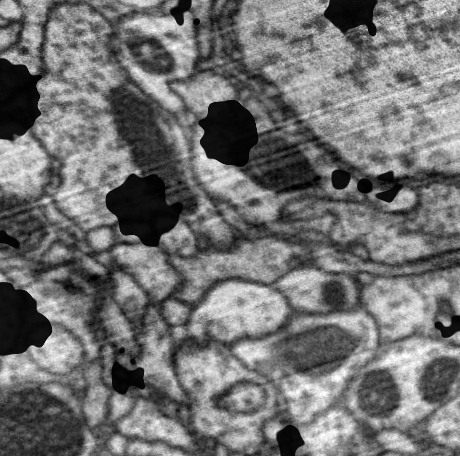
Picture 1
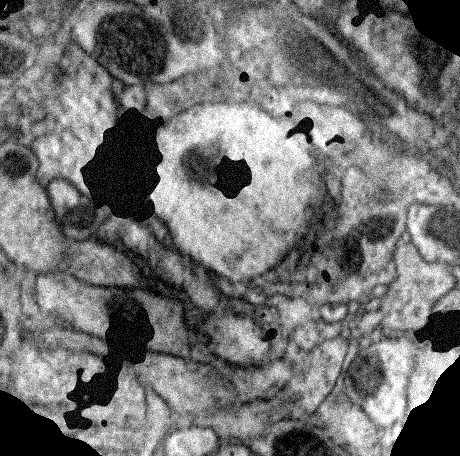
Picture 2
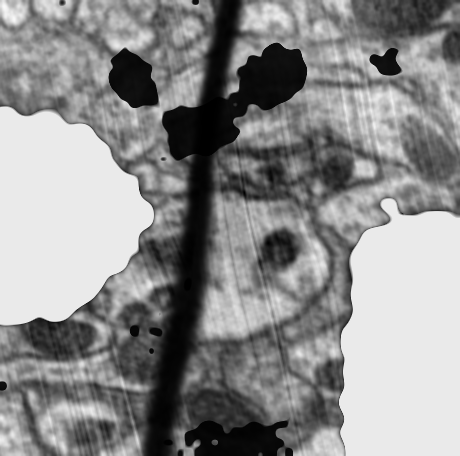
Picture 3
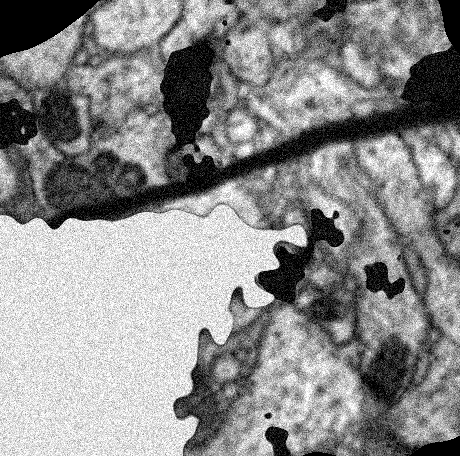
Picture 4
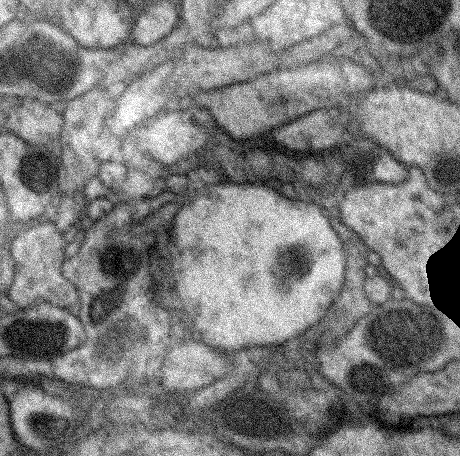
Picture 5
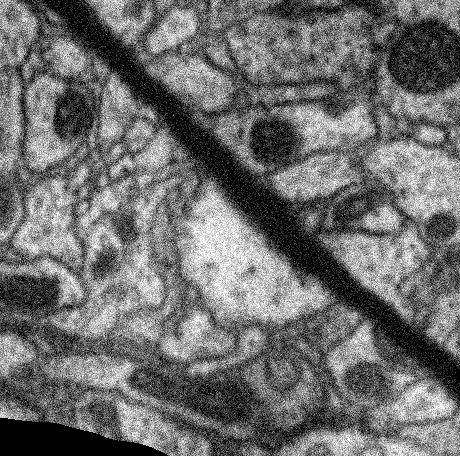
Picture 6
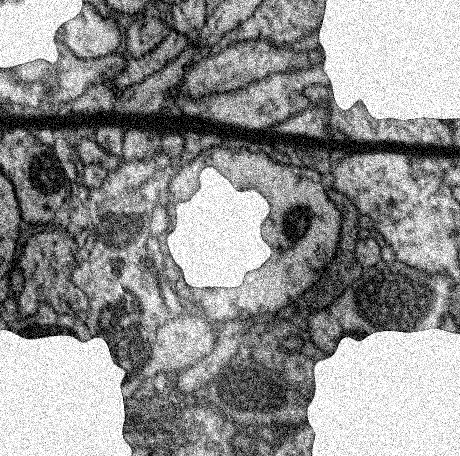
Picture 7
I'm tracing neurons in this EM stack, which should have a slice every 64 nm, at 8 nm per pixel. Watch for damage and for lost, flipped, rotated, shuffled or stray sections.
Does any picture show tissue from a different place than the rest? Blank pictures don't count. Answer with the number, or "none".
1

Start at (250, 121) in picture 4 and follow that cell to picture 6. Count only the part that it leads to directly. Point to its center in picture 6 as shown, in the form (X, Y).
(138, 133)

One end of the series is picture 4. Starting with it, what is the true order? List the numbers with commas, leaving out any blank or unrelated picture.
4, 3, 7, 5, 2, 6

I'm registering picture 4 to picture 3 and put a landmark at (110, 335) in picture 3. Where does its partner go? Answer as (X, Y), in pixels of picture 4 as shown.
(78, 152)

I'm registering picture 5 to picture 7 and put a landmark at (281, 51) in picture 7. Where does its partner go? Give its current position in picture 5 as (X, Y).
(291, 50)

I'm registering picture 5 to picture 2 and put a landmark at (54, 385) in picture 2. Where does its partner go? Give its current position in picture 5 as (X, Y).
(301, 3)

